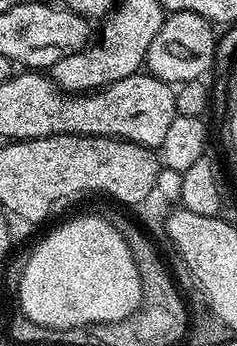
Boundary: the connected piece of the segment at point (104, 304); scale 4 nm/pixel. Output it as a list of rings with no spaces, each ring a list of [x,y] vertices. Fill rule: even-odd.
[[[103,216],[72,217],[62,222],[53,233],[46,234],[37,243],[36,250],[27,254],[18,295],[19,312],[42,328],[78,329],[90,324],[124,320],[140,308],[140,276],[136,270],[136,260],[124,242],[123,235],[104,221]]]

